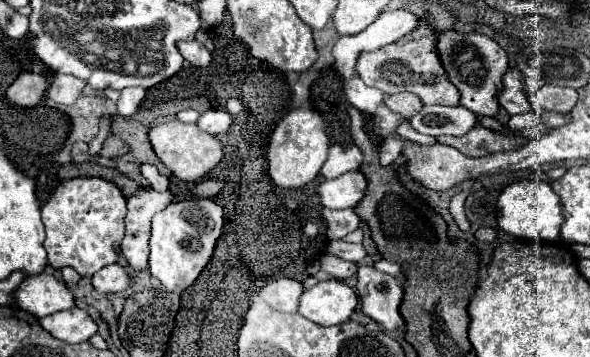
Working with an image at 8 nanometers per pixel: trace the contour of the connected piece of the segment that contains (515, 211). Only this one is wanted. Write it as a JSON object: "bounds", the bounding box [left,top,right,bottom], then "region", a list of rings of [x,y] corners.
{"bounds":[496,179,562,241],"region":[[[524,179],[508,185],[496,203],[496,219],[502,231],[514,237],[526,237],[526,239],[542,239],[542,241],[554,241],[558,239],[558,231],[562,225],[562,205],[558,195],[552,191],[548,181],[538,179]]]}

